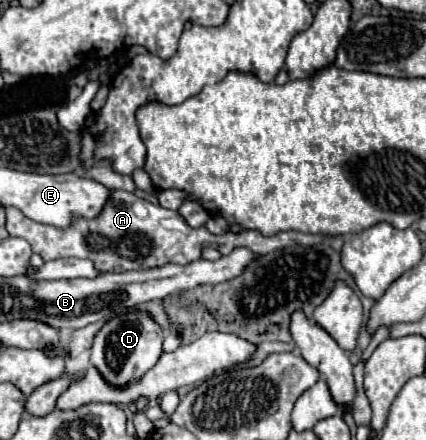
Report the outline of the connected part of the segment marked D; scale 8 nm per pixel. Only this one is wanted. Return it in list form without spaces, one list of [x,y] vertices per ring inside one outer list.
[[[130,309],[112,321],[108,321],[94,339],[92,345],[92,365],[100,371],[104,381],[112,387],[126,387],[130,383],[140,381],[146,371],[150,371],[162,355],[164,333],[162,327],[156,325],[146,313]]]

